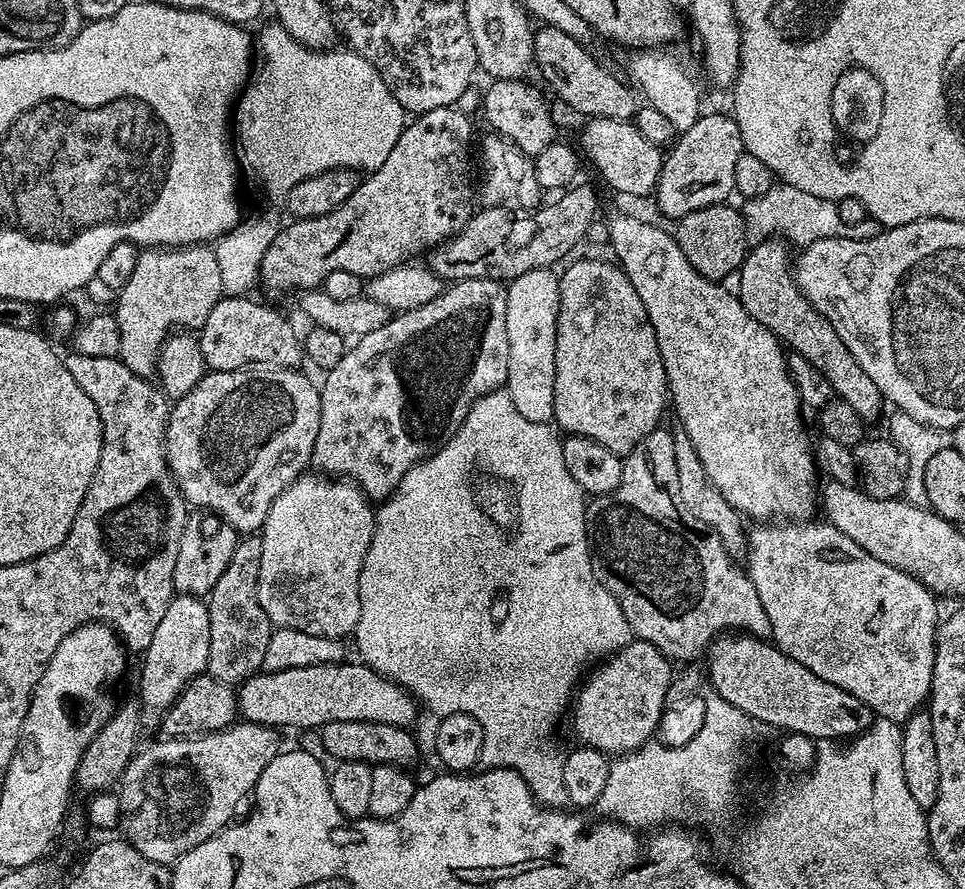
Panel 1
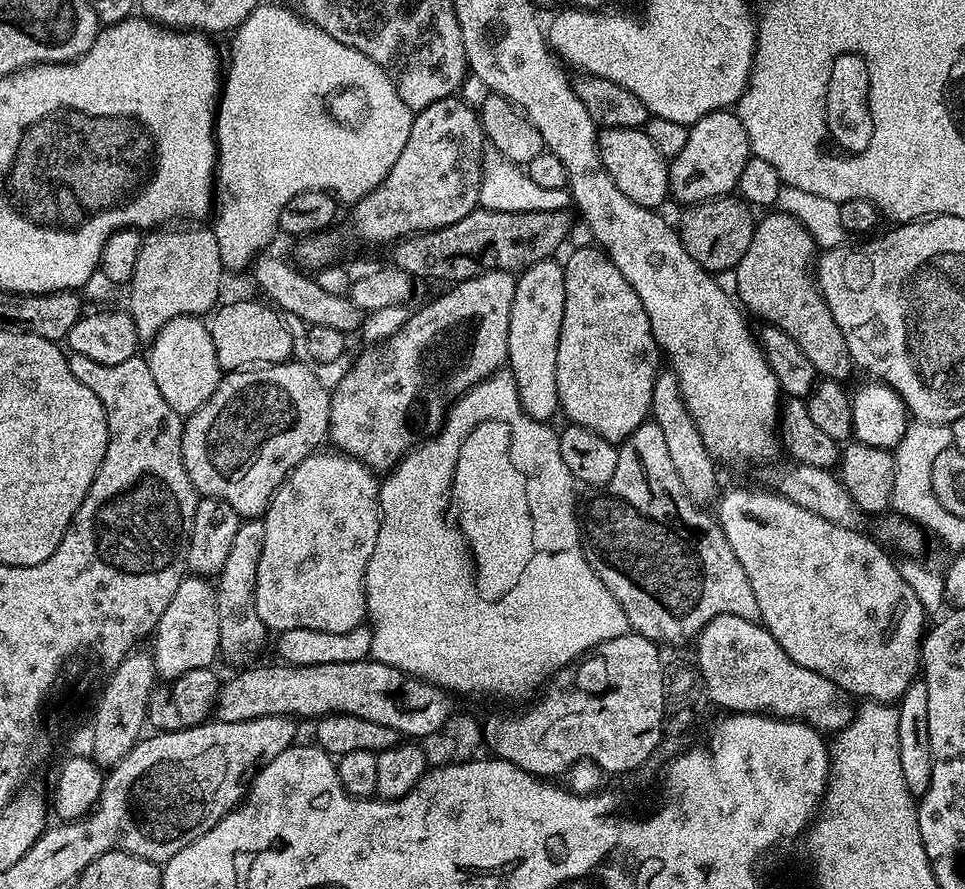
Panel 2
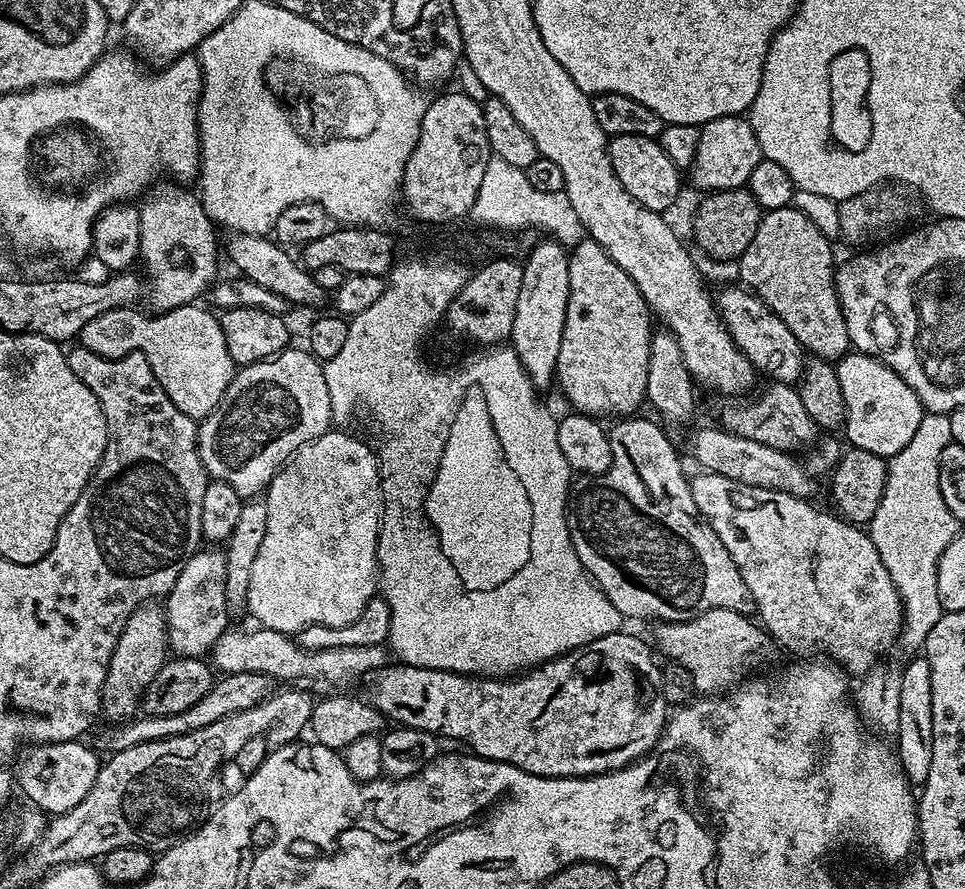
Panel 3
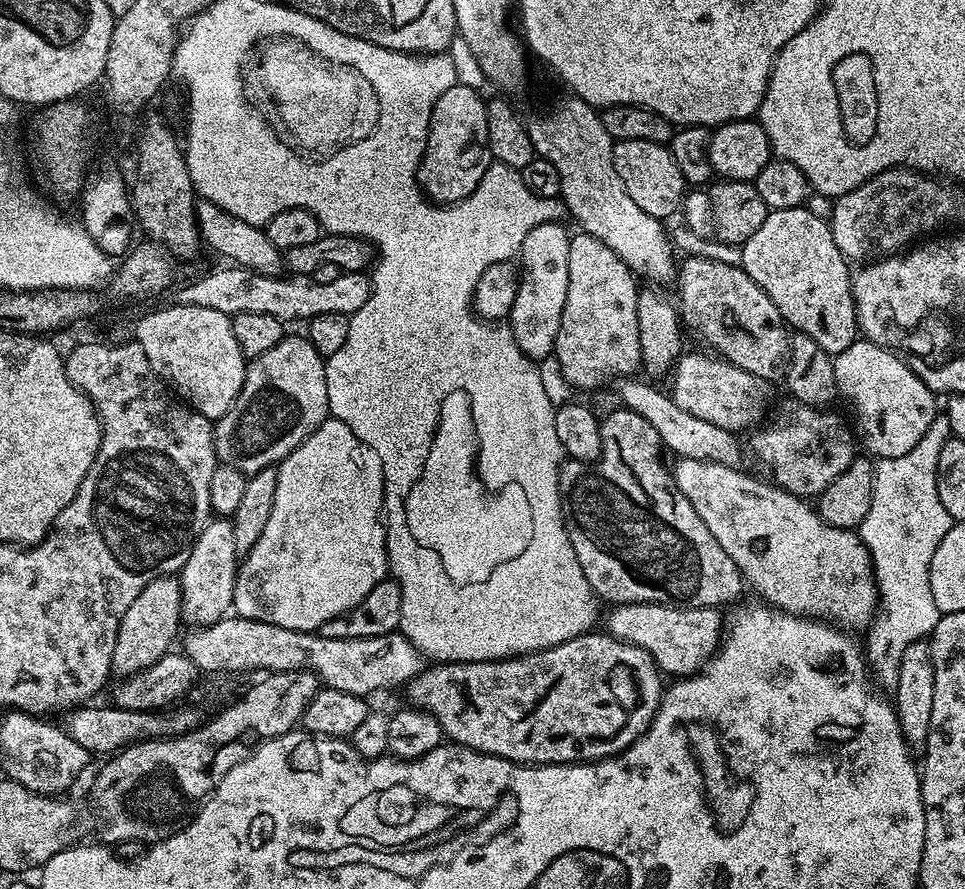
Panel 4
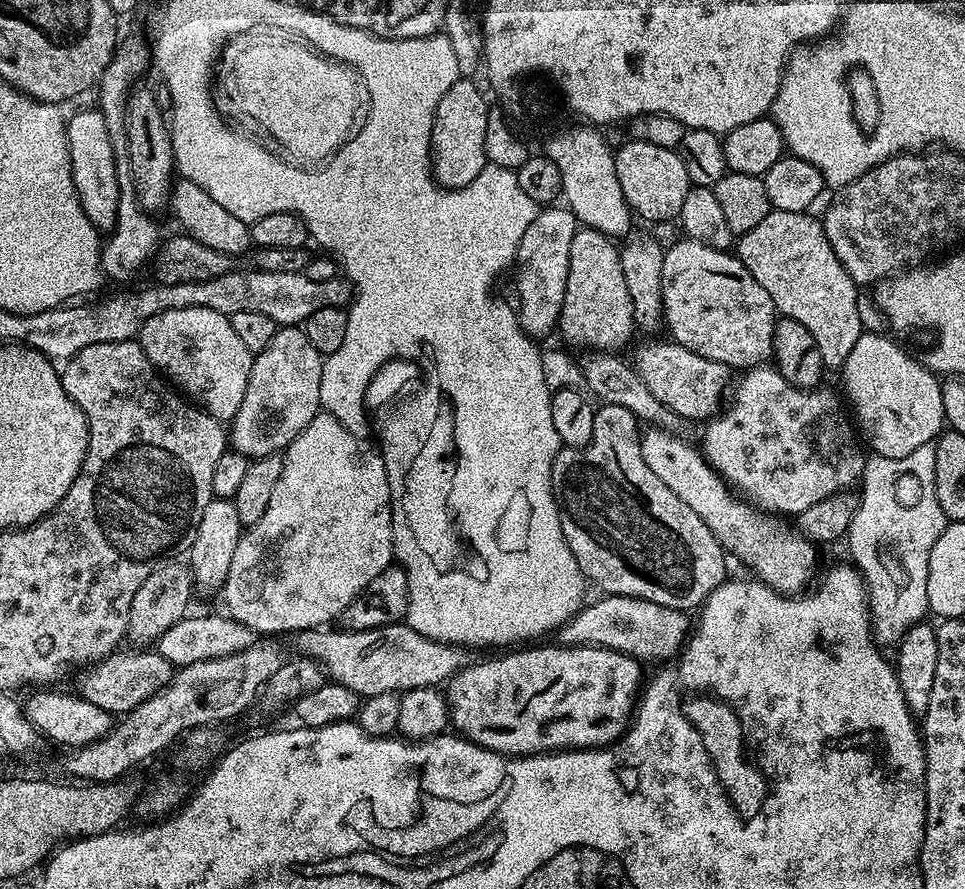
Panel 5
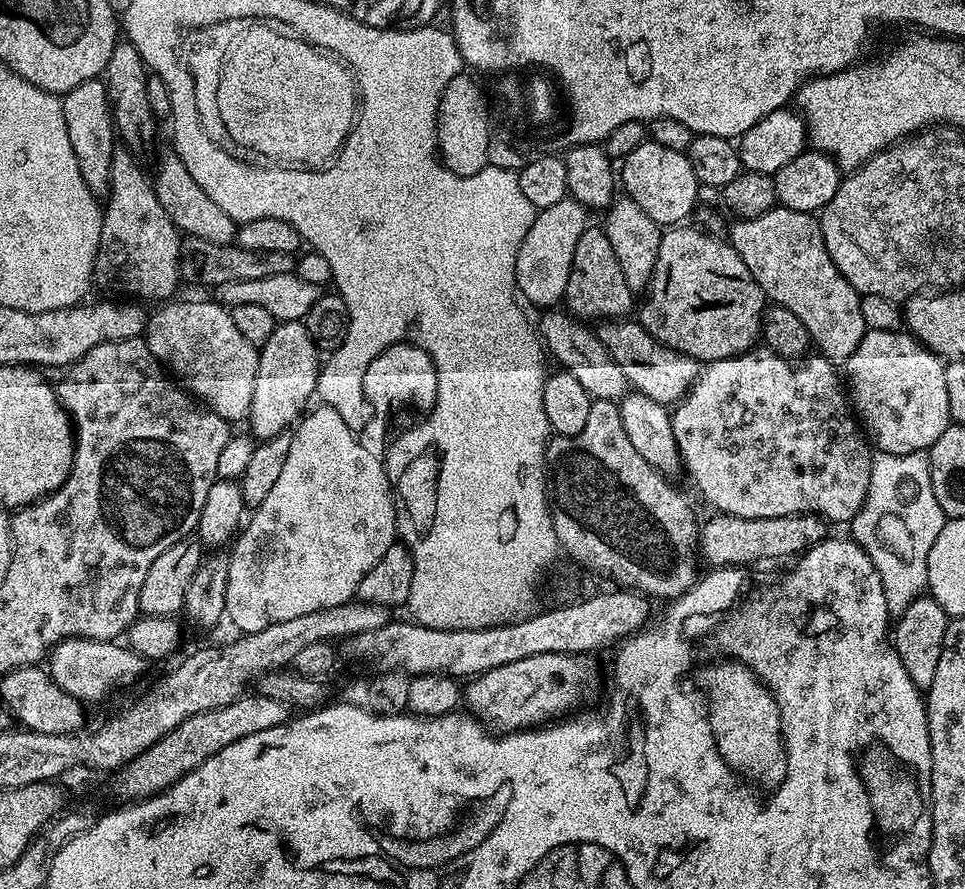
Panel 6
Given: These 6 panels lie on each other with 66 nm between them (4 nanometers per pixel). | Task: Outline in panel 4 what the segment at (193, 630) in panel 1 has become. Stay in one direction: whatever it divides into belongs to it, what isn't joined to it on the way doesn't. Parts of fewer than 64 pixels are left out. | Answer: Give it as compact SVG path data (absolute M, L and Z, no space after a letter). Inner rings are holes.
M209 519L190 550L190 558L186 558L178 573L182 594L180 614L185 625L205 628L224 619L233 611L232 599L237 567L238 553L234 546L231 519Z

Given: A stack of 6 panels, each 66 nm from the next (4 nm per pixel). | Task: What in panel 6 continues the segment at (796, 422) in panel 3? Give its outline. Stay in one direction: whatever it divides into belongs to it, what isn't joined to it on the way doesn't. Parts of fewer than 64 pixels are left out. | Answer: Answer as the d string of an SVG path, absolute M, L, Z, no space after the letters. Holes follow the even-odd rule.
M639 319L606 320L595 329L595 333L602 346L606 346L610 358L614 358L618 366L622 366L622 374L626 374L629 385L635 391L646 394L646 398L654 398L654 402L675 406L692 391L696 381L700 379L701 361L657 340L641 326Z

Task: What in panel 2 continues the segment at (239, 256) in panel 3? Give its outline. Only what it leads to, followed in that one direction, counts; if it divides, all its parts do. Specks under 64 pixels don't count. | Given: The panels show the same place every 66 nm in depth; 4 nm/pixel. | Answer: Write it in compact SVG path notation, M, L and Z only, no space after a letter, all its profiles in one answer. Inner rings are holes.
M268 255L257 256L251 272L253 271L252 276L256 279L257 286L269 296L265 297L281 313L289 317L297 316L298 319L305 320L305 325L308 326L331 326L334 330L345 334L352 334L355 328L357 331L361 327L362 313L352 305L348 296L329 294L326 290L322 290L322 286L318 286L316 279L307 271L299 272L290 261L283 260L280 256Z

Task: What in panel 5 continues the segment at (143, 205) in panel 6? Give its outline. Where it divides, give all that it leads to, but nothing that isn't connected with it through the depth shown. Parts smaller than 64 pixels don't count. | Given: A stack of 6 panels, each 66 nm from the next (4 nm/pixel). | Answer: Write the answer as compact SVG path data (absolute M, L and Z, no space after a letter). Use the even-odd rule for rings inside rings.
M128 36L116 45L116 53L106 66L106 70L100 76L98 93L100 101L98 107L102 118L106 118L106 130L110 133L110 146L114 150L114 162L118 170L118 186L120 197L118 198L118 218L112 231L107 233L100 249L100 267L103 275L112 280L132 280L144 267L149 267L150 261L155 257L157 248L162 243L160 228L156 225L157 217L140 205L140 199L136 196L134 178L130 170L130 145L126 139L126 106L128 94L132 91L136 80L144 71L150 68L150 52L148 56L148 44L140 36Z

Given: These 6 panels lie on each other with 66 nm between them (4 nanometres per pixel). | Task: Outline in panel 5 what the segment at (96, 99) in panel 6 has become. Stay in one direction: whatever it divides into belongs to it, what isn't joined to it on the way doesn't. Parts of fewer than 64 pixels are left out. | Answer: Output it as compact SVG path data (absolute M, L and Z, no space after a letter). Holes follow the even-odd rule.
M99 107L84 108L69 115L66 120L68 133L68 153L72 163L72 177L76 183L76 193L80 195L82 210L97 232L107 234L112 231L118 218L118 170L114 162L114 150L110 146L110 133L106 130L106 118L102 118Z

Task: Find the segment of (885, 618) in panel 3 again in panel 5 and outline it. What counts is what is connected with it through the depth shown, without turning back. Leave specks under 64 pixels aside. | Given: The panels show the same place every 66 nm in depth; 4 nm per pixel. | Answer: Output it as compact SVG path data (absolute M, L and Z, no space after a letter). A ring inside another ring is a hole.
M663 426L643 429L640 449L642 458L646 458L646 466L650 466L656 477L662 478L662 482L666 482L666 486L670 486L670 490L674 490L674 494L678 494L678 498L682 498L682 502L686 502L686 506L690 506L690 510L694 510L694 514L706 522L725 553L732 555L733 552L742 563L749 564L759 580L769 584L774 591L803 593L817 575L817 545L800 532L788 529L779 515L769 514L737 495L724 477L719 476L704 459L701 449L691 448L676 434Z

